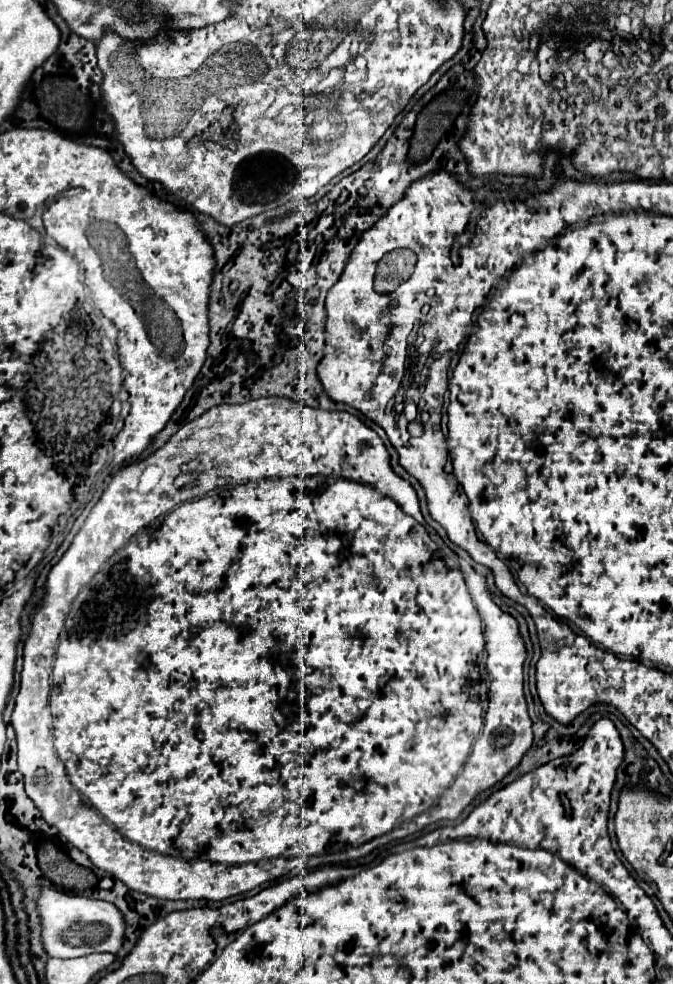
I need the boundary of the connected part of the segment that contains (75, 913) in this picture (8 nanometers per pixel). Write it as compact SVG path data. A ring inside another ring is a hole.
M43 887L39 892L39 914L43 924L43 946L53 958L79 958L91 952L117 954L123 948L125 918L111 902L93 900L80 892L67 894L59 888Z

